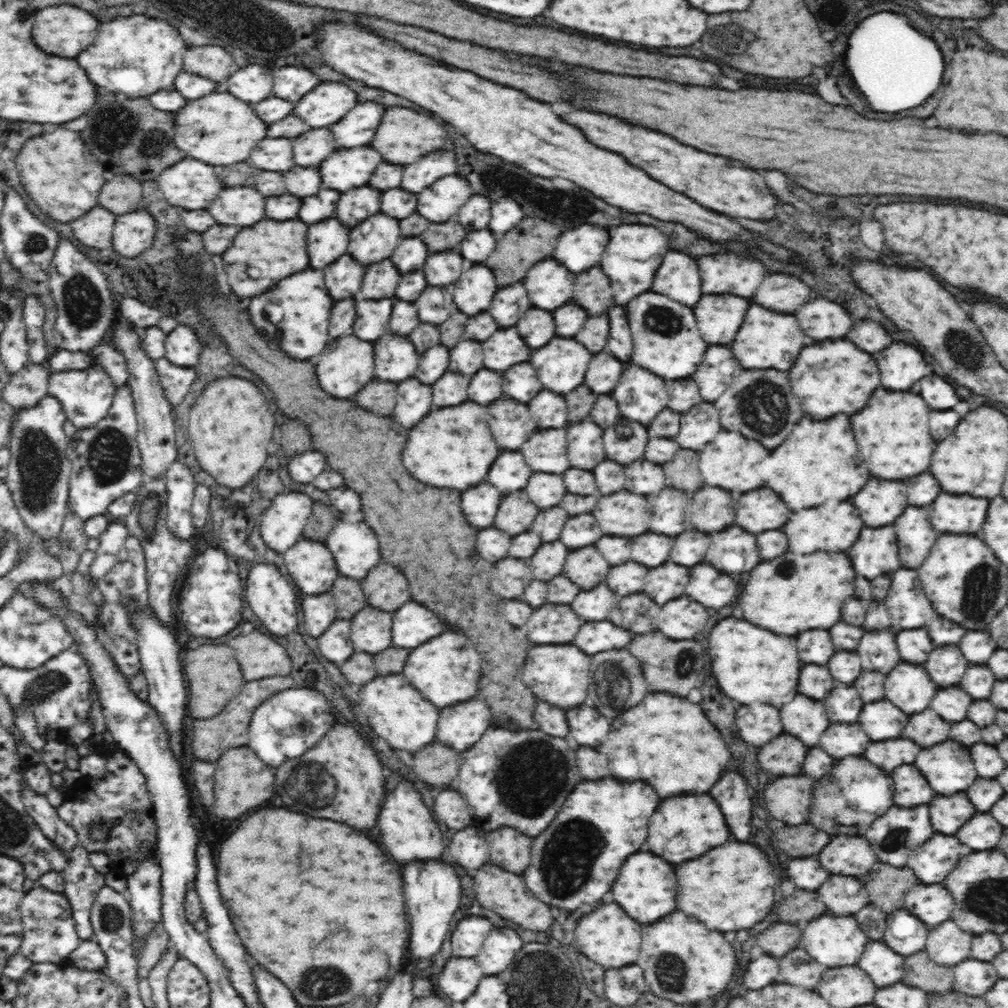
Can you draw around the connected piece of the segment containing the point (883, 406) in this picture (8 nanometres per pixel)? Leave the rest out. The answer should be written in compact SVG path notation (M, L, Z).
M884 388L876 390L866 408L850 416L858 448L868 464L868 470L884 480L902 480L926 472L930 466L930 460L926 458L932 452L928 416L930 408L918 394L892 392Z

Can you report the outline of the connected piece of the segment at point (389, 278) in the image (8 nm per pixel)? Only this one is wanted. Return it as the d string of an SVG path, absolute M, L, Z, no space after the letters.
M382 260L378 264L370 264L366 274L364 274L364 282L360 288L360 294L356 294L356 300L380 300L380 298L392 298L396 284L400 280L400 272L392 266L390 260Z

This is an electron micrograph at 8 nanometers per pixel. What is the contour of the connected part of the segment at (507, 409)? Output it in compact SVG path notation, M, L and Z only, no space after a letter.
M496 400L490 404L490 430L500 448L518 450L536 430L528 406L516 400Z

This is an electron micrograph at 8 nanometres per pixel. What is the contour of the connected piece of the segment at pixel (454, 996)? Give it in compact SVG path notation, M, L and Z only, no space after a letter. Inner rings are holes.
M450 958L438 976L438 990L454 1002L464 1002L484 978L474 958Z

